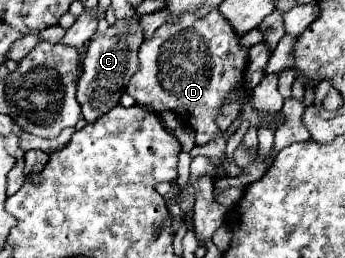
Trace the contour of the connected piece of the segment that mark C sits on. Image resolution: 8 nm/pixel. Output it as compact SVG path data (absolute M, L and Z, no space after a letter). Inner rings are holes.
M117 20L109 30L101 36L97 34L87 44L87 56L83 60L83 74L77 80L77 102L81 104L83 118L93 122L107 114L113 106L117 106L121 94L129 78L137 72L137 50L143 42L143 34L139 30L139 22L135 20Z

